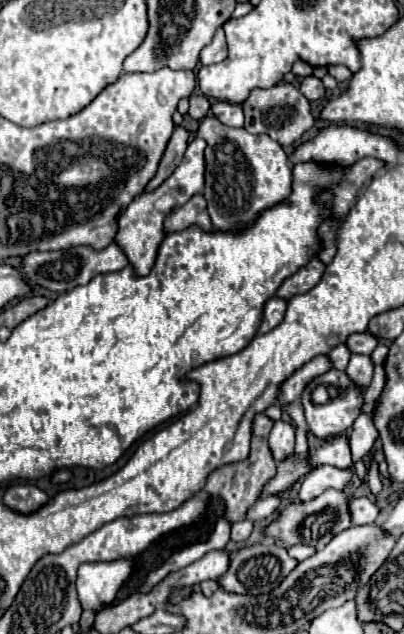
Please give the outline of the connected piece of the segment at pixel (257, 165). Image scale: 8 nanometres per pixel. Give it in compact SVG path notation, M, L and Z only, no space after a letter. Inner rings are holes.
M216 117L200 121L198 137L206 141L206 189L208 213L218 229L246 227L258 211L282 203L290 195L290 165L282 145L268 135L252 135L246 129L232 129Z

